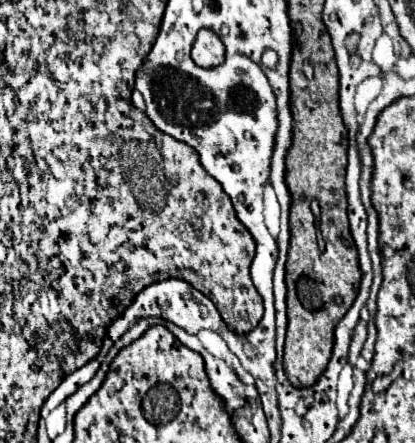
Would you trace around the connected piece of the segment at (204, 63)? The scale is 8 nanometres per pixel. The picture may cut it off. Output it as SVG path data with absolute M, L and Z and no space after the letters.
M202 28L192 46L192 60L202 68L216 68L224 62L224 58L226 48L222 46L222 40L212 30Z

